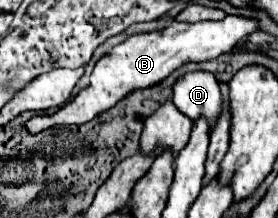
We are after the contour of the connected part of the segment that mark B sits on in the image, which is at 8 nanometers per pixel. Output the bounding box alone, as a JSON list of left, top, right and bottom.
[25,16,257,134]

